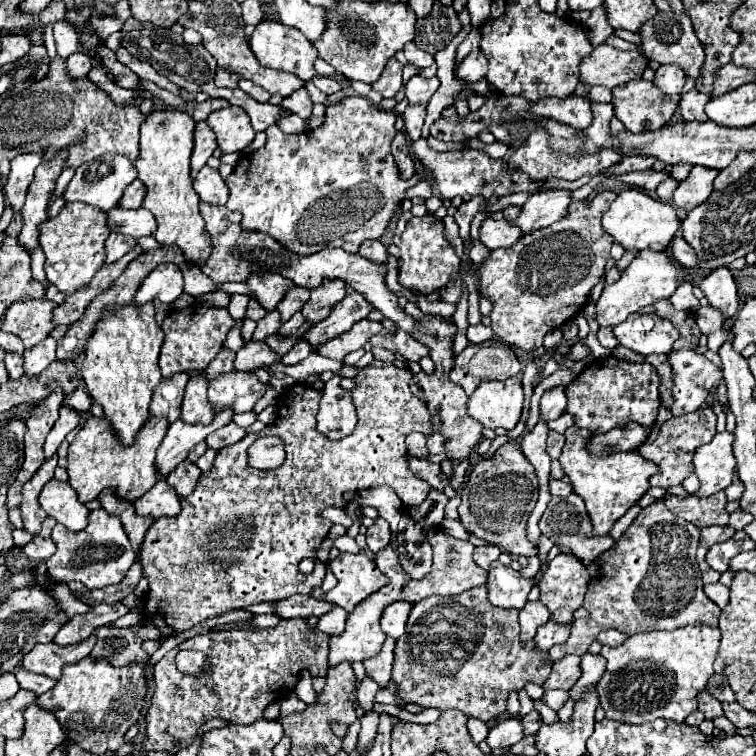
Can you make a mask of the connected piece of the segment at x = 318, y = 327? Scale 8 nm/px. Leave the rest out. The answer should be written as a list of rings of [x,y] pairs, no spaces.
[[[351,292],[347,294],[345,300],[341,300],[341,304],[337,304],[337,308],[333,308],[329,318],[321,320],[319,324],[313,324],[313,328],[299,334],[299,338],[307,340],[313,348],[317,348],[327,340],[347,332],[355,322],[367,318],[369,312],[371,312],[371,304],[357,292]]]

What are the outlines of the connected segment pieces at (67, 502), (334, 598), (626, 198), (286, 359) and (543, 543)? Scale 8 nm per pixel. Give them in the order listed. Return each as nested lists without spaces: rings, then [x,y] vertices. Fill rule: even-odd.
[[[49,480],[39,496],[39,502],[47,516],[55,518],[59,524],[63,524],[69,530],[83,530],[87,526],[89,510],[83,502],[79,502],[77,492],[71,488],[69,482],[61,480]]]
[[[341,552],[339,558],[331,560],[331,570],[337,576],[337,586],[325,592],[325,600],[353,612],[353,608],[363,602],[373,592],[381,590],[389,578],[379,572],[375,562],[365,554]]]
[[[631,188],[631,190],[621,192],[613,200],[609,210],[603,214],[603,228],[625,250],[645,250],[645,248],[667,250],[669,242],[673,240],[673,236],[679,230],[679,216],[671,204],[659,202],[659,200],[647,196],[645,192]]]
[[[295,344],[293,350],[287,352],[287,354],[281,358],[281,362],[283,362],[285,366],[295,366],[295,364],[299,364],[301,360],[305,360],[305,358],[311,354],[311,350],[313,350],[313,348],[309,348],[309,344]]]
[[[543,535],[540,536],[538,540],[538,549],[539,549],[538,557],[541,562],[541,568],[539,568],[539,572],[537,572],[537,574],[543,574],[543,572],[547,570],[548,560],[546,557],[548,552],[553,546],[554,544],[549,538]]]

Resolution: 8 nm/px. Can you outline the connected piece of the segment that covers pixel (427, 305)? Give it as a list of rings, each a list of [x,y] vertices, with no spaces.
[[[411,290],[418,297],[423,296],[423,304],[419,304],[419,308],[422,312],[427,314],[435,314],[443,316],[444,318],[452,317],[456,311],[456,304],[451,304],[442,300],[437,300],[434,302],[429,302],[425,299],[424,294],[417,292],[417,290]]]

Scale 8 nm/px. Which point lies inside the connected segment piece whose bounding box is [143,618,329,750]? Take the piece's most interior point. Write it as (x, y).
(251, 667)

